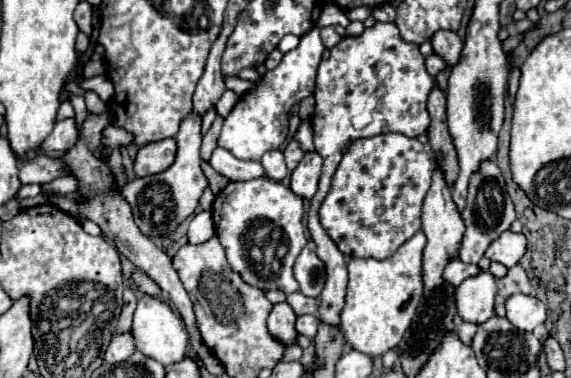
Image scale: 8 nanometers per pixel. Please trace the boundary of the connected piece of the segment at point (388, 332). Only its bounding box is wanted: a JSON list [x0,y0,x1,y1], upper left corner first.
[341,231,427,357]

